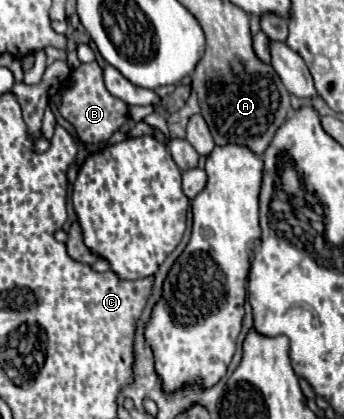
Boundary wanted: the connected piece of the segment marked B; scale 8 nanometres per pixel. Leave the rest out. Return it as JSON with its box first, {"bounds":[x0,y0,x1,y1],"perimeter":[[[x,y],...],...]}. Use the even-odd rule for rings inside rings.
{"bounds":[60,62,128,144],"perimeter":[[[90,62],[90,64],[80,64],[80,68],[76,68],[72,72],[70,82],[62,94],[60,114],[76,128],[76,132],[84,144],[98,144],[98,142],[110,138],[126,122],[128,104],[114,98],[106,90],[104,78],[102,78],[102,68],[98,66],[98,62]]]}

